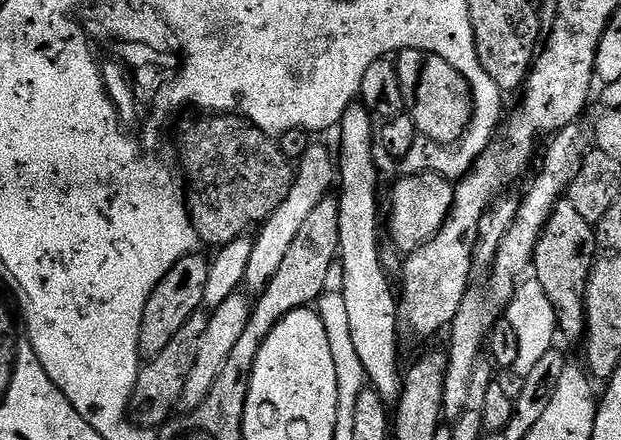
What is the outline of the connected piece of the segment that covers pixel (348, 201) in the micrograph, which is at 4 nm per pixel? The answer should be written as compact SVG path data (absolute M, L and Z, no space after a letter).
M354 102L348 110L345 111L343 114L343 118L341 119L340 125L339 125L339 133L341 132L341 156L339 152L339 192L341 188L341 196L339 195L339 203L340 203L340 208L339 208L339 246L341 247L341 251L339 253L339 259L341 260L343 264L343 271L344 271L344 279L343 279L343 288L340 292L341 297L343 298L343 302L347 302L347 315L348 319L351 325L351 338L354 339L355 341L355 350L358 351L359 353L359 362L363 362L363 370L365 371L368 383L373 387L375 391L377 391L378 394L385 399L386 404L393 406L396 405L397 401L400 400L401 398L401 386L403 383L403 368L400 368L399 365L397 365L397 332L399 333L399 300L397 297L397 300L395 297L393 297L393 288L391 285L389 285L389 276L390 273L387 271L386 267L384 264L381 262L381 254L383 251L383 245L380 244L379 241L377 241L377 215L380 214L380 212L383 212L383 206L381 210L381 200L379 197L377 197L377 160L375 157L373 157L373 148L375 152L375 124L373 128L373 123L375 123L374 117L371 115L370 111L368 108L365 107L364 104L360 102Z

